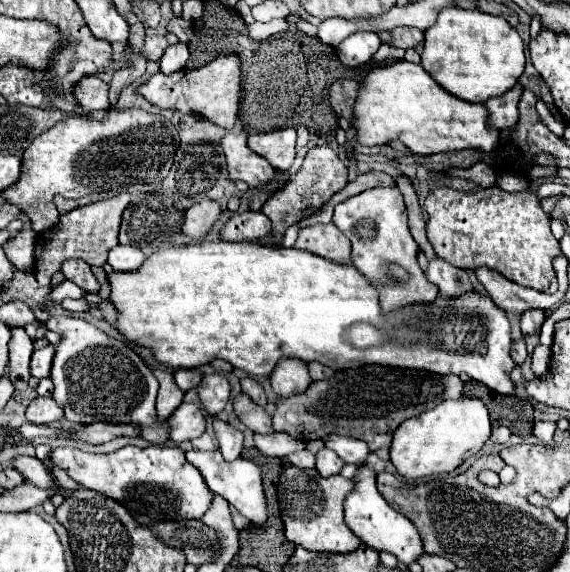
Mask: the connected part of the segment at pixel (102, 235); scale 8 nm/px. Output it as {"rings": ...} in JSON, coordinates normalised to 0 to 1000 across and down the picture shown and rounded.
{"rings":[[[214,337],[186,351],[172,351],[161,358],[137,362],[105,379],[105,390],[63,414],[63,470],[60,481],[74,502],[88,502],[91,481],[105,470],[116,453],[137,449],[154,463],[179,467],[189,453],[189,439],[207,428],[207,404],[214,390],[214,372],[228,355],[228,341]]]}

